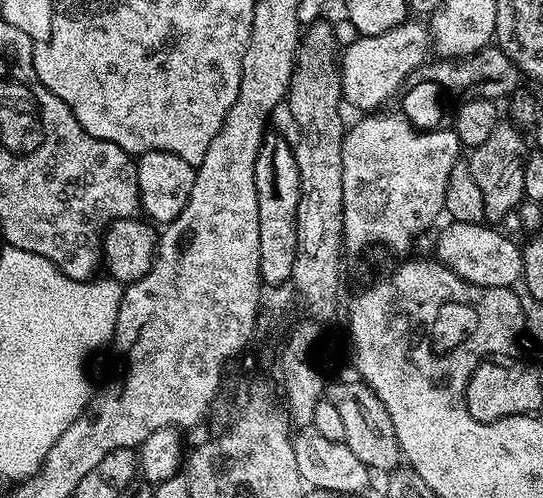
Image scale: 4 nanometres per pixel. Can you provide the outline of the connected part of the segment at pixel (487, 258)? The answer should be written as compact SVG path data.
M448 222L436 240L435 259L454 270L464 280L483 288L512 288L523 277L523 254L521 245L503 236L499 227L482 224L458 224Z

